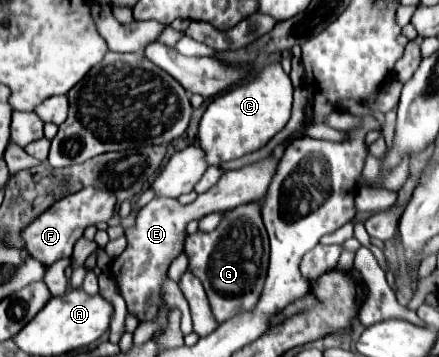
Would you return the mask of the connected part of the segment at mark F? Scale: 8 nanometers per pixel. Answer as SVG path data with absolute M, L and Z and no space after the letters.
M84 187L78 193L66 195L24 229L22 233L24 247L32 257L44 261L44 265L52 265L60 257L70 257L74 243L82 237L84 229L98 221L108 221L114 213L114 205L116 205L116 199L110 193L104 193L94 187Z

